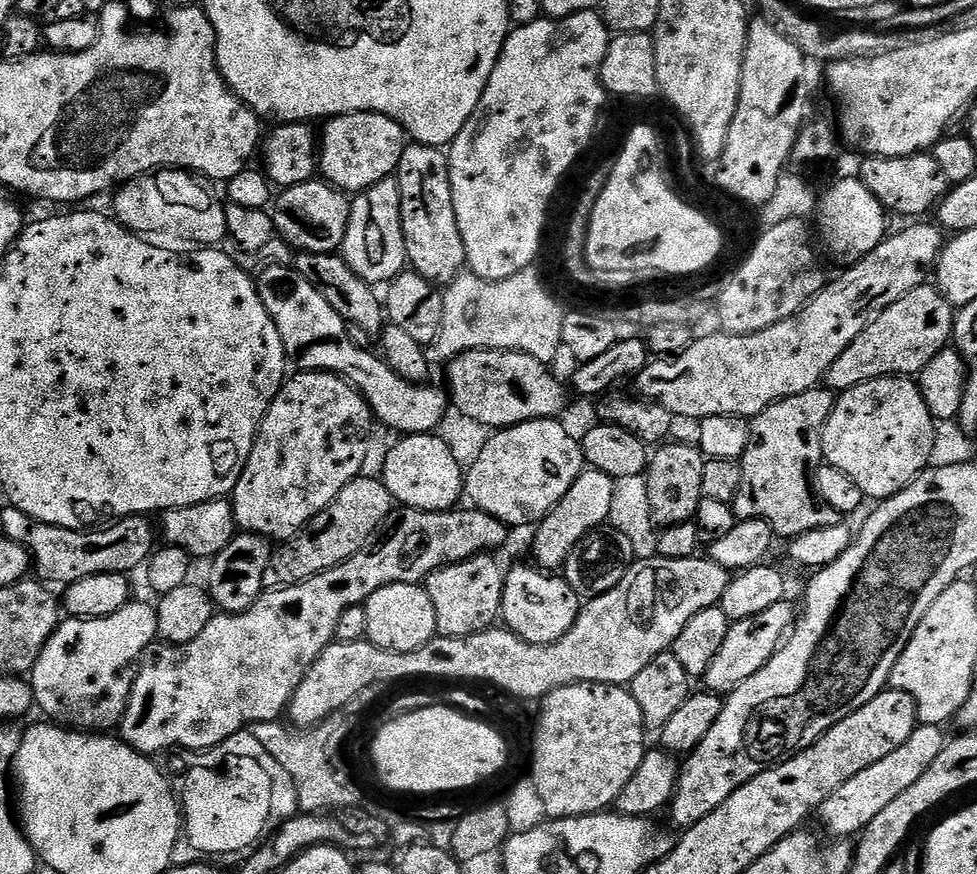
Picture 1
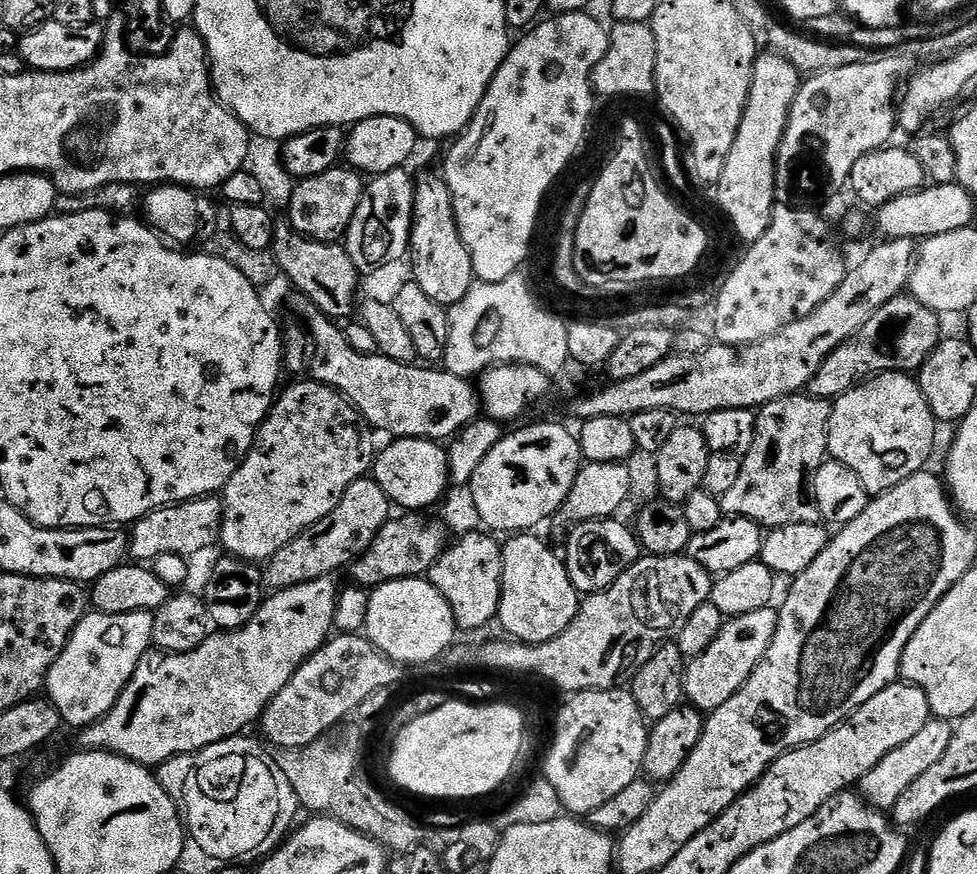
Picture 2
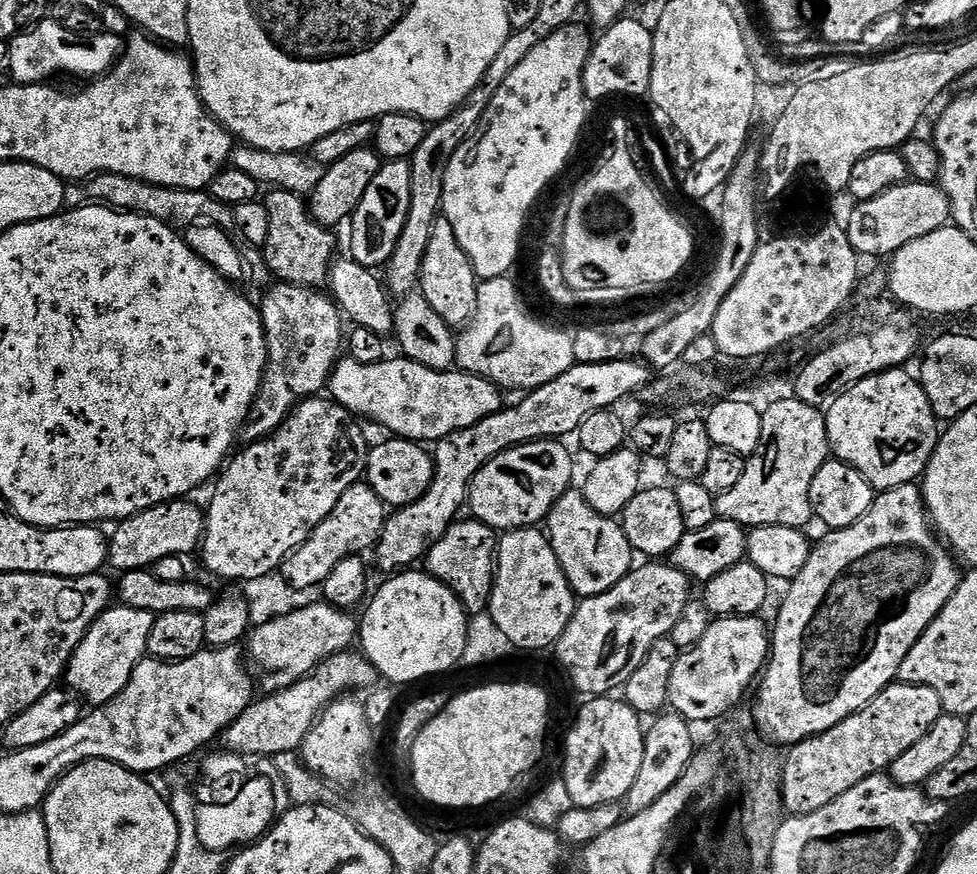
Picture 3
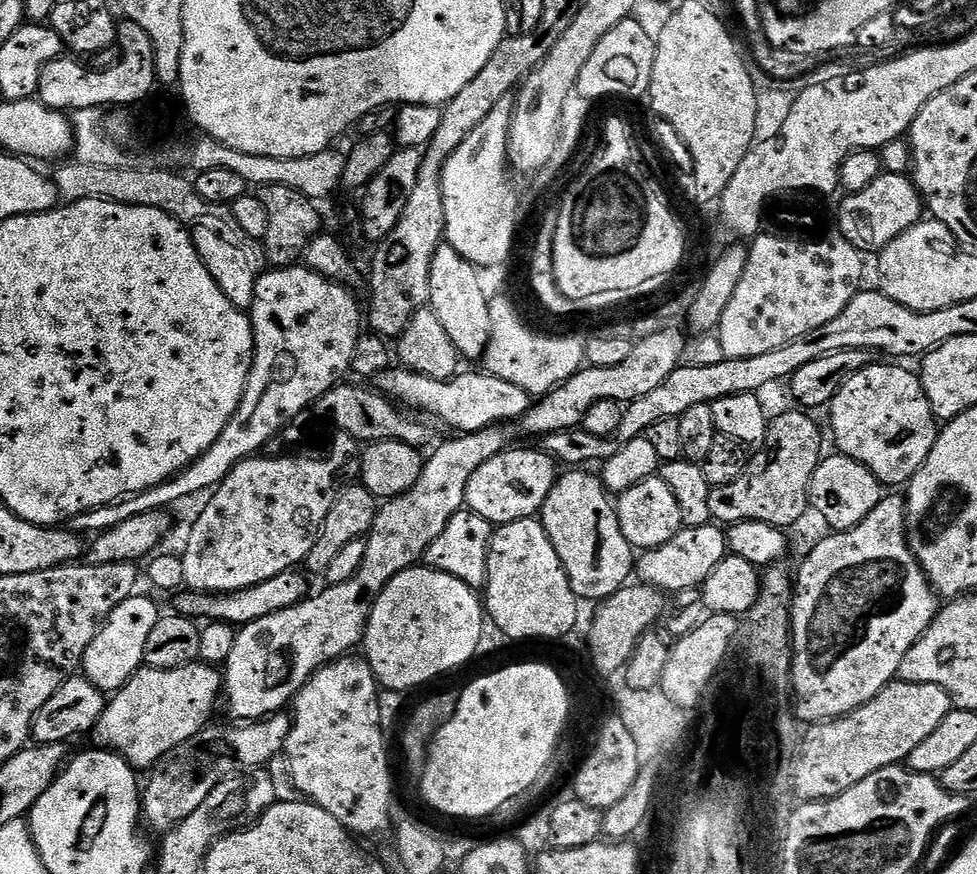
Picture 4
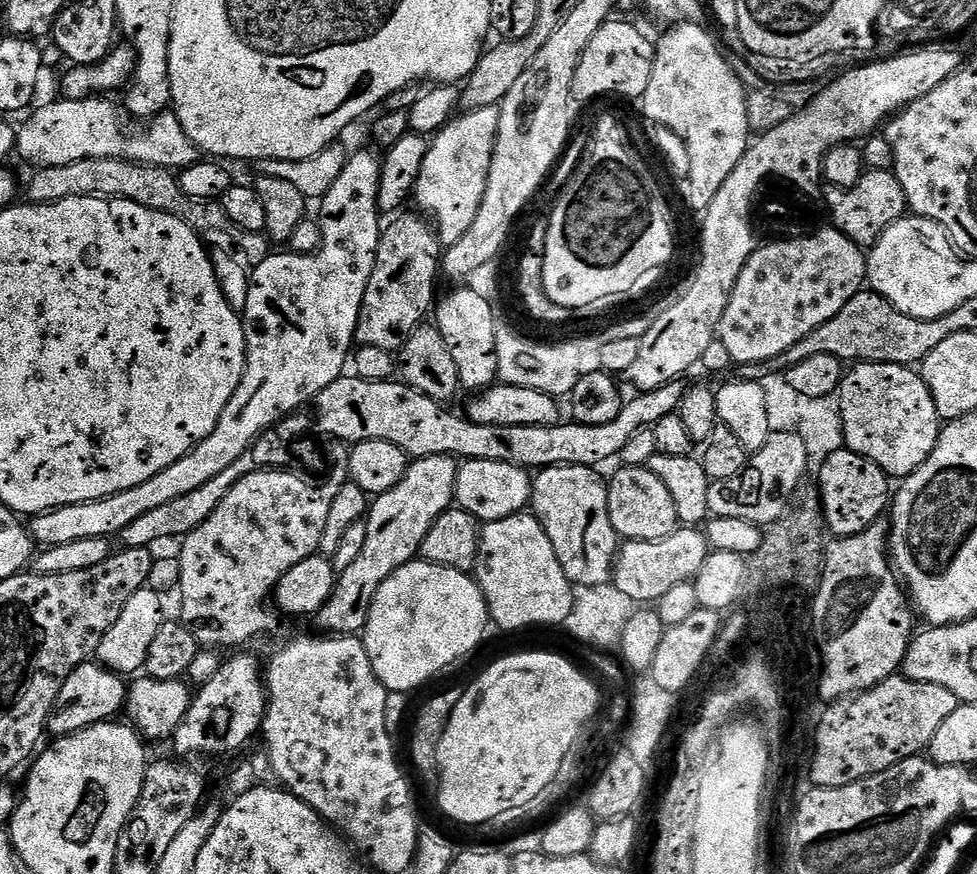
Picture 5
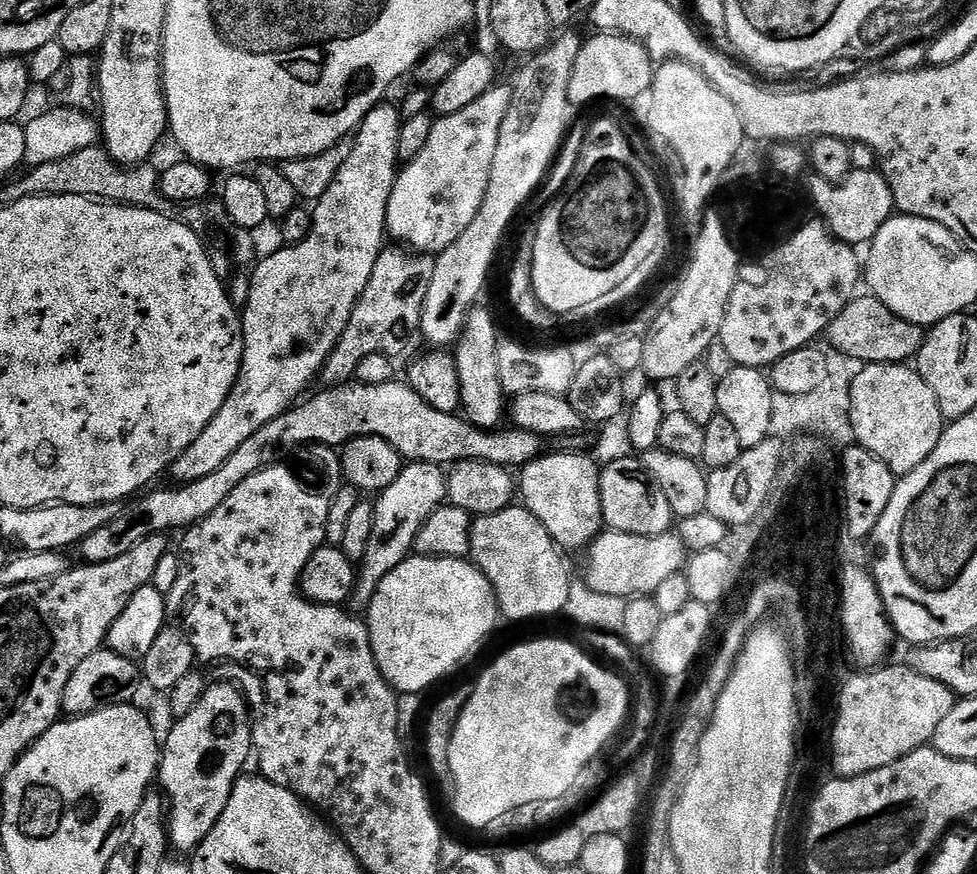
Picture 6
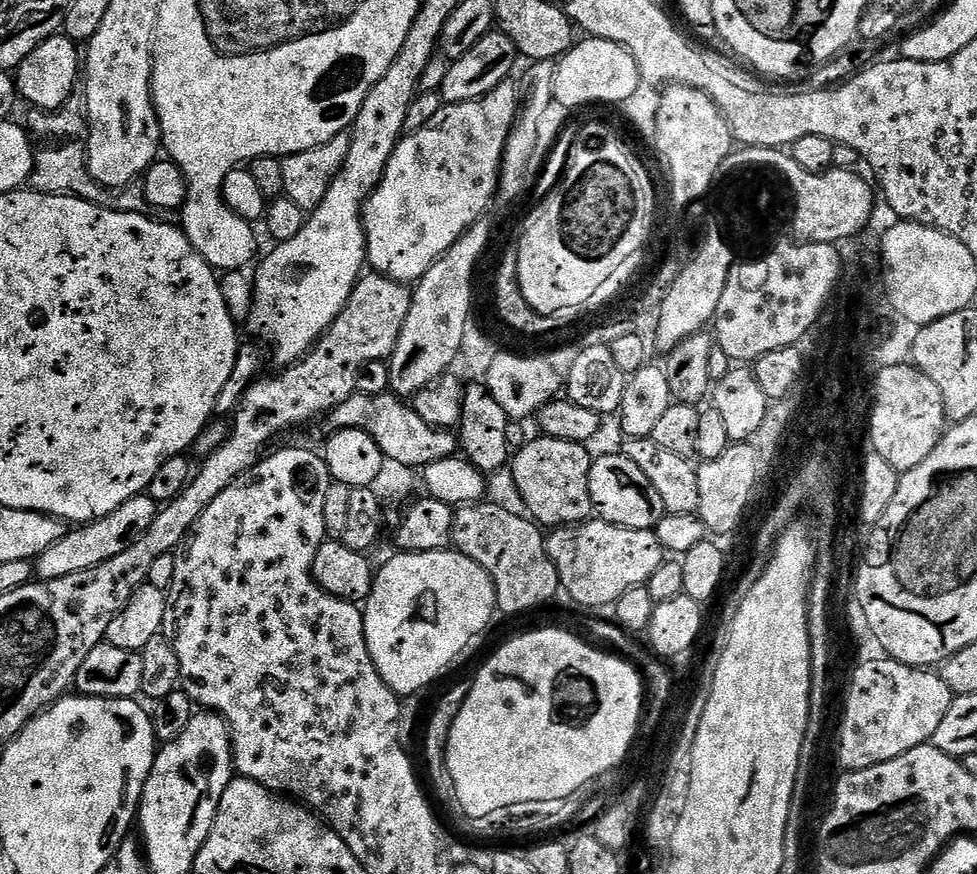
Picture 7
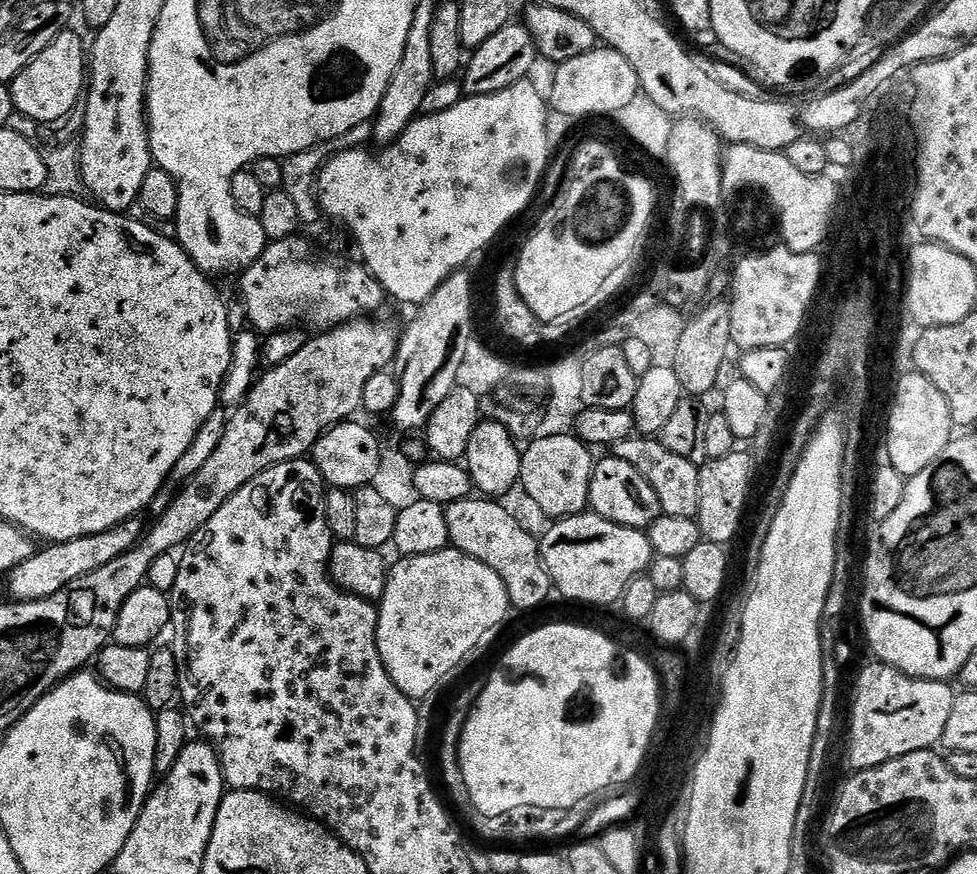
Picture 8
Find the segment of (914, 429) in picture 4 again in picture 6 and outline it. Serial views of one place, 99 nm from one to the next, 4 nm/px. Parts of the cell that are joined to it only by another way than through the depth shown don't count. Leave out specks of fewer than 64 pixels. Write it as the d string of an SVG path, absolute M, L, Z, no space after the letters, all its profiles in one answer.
M866 364L859 369L861 372L851 377L850 387L852 390L852 409L850 418L852 419L852 434L855 443L861 448L870 450L874 458L886 462L890 470L898 478L910 474L938 446L942 438L946 421L942 410L938 406L938 398L934 398L934 390L926 386L924 379L920 377L915 367L903 364Z

